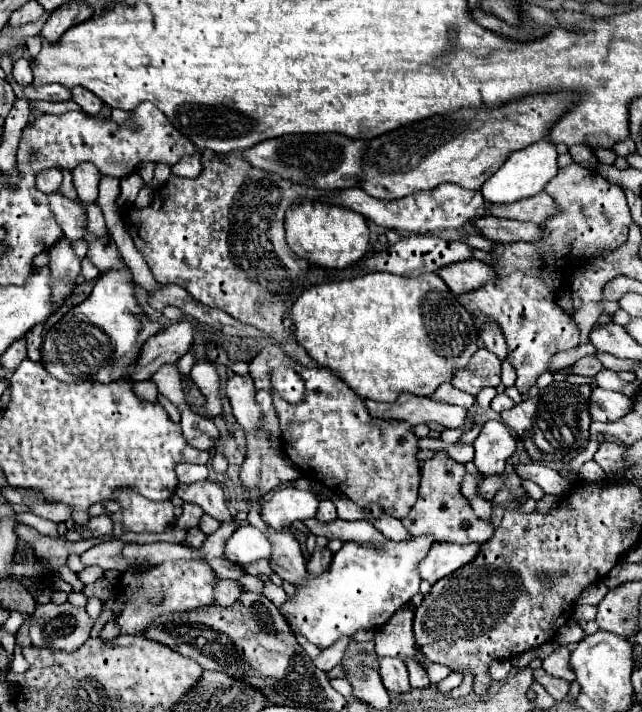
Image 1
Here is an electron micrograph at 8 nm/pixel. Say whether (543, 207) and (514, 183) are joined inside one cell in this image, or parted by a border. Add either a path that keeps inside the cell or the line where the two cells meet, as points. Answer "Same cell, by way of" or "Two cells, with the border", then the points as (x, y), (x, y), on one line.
Two cells, with the border (491, 204), (514, 203), (515, 201), (541, 193), (544, 190)

